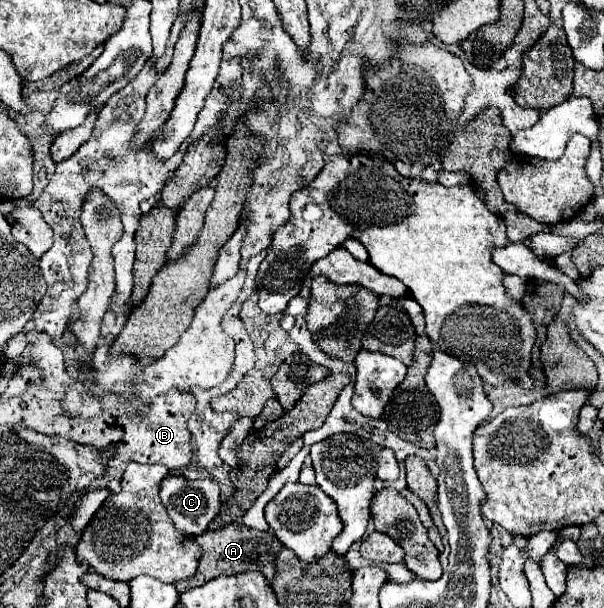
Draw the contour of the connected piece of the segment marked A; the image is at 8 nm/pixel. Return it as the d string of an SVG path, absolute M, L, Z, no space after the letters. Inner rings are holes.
M229 524L221 530L207 530L205 534L197 536L197 544L203 548L203 556L199 560L199 570L193 578L187 578L185 582L177 582L175 588L179 592L185 592L195 586L203 586L205 582L217 578L217 576L229 576L229 574L239 574L247 570L259 570L267 580L273 580L275 576L275 564L269 562L269 556L275 558L279 550L283 548L281 542L271 534L271 532L259 532L253 528L247 528L243 524Z

